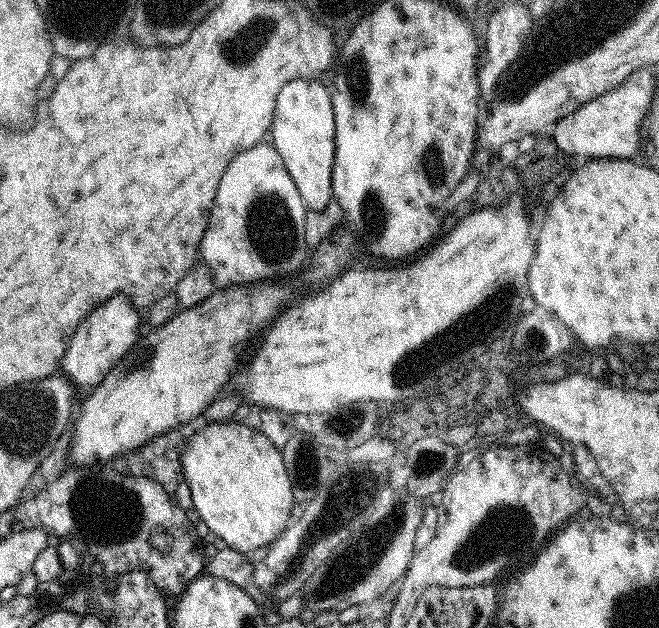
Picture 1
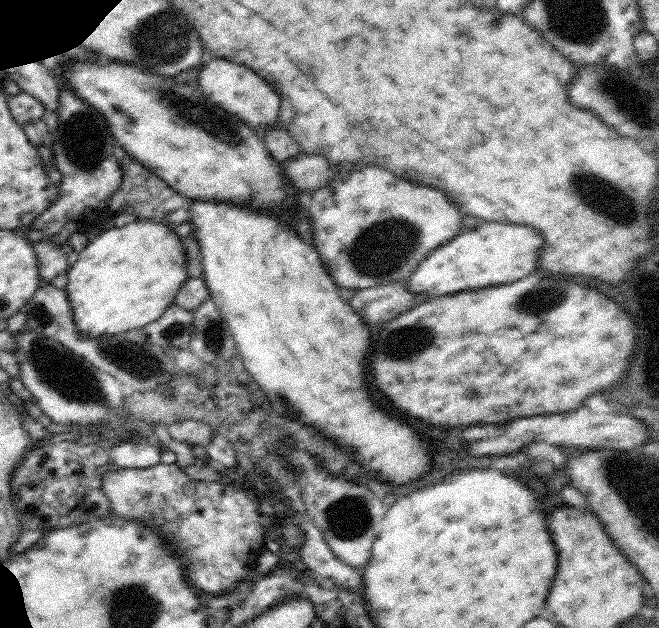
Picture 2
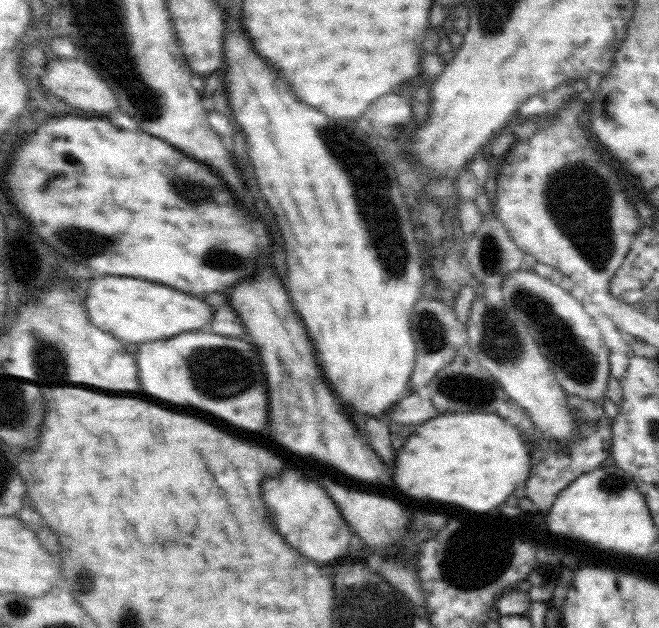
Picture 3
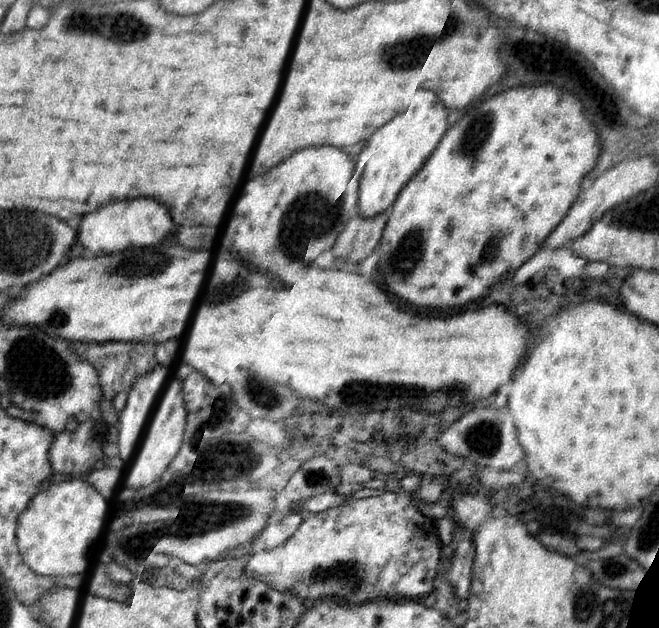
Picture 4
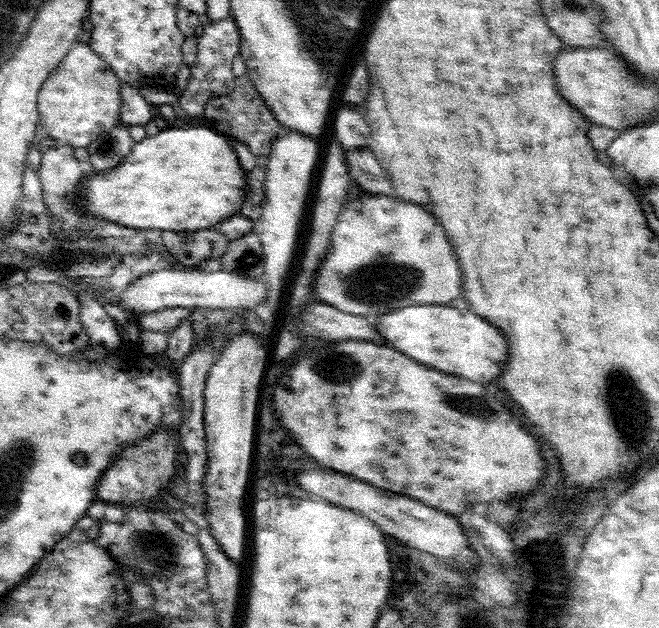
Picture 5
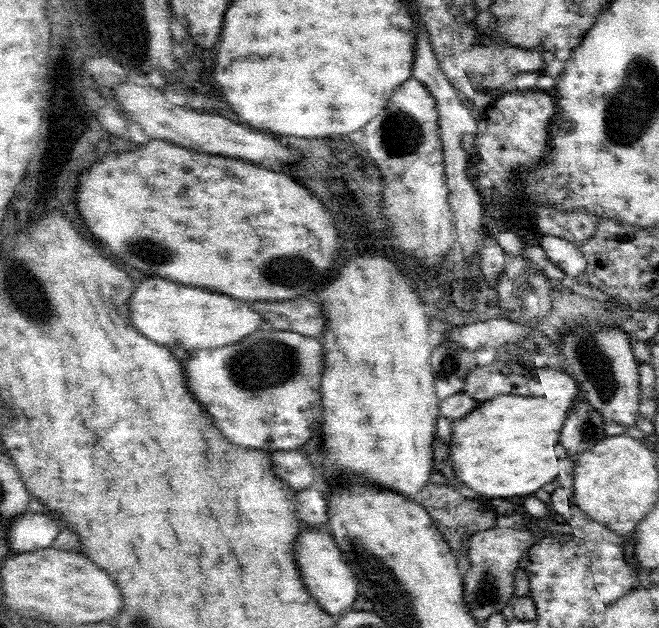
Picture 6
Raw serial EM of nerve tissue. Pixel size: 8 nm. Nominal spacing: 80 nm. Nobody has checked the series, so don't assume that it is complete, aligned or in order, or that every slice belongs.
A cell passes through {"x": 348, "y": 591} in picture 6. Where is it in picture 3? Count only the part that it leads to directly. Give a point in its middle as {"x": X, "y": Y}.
{"x": 308, "y": 517}

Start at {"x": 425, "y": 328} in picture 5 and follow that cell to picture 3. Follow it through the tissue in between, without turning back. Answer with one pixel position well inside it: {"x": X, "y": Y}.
{"x": 135, "y": 311}

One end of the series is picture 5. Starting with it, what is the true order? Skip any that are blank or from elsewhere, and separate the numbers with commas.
5, 6, 2, 4, 1, 3

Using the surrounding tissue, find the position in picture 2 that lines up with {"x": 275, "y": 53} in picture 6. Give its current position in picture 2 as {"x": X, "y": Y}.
{"x": 499, "y": 538}

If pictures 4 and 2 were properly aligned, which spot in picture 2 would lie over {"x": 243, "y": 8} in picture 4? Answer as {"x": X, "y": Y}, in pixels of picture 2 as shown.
{"x": 480, "y": 14}

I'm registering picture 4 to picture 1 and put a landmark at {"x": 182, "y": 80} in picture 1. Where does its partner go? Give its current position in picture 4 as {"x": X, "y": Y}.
{"x": 320, "y": 44}

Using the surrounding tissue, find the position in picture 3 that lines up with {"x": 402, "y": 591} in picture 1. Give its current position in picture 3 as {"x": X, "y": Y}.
{"x": 613, "y": 314}

